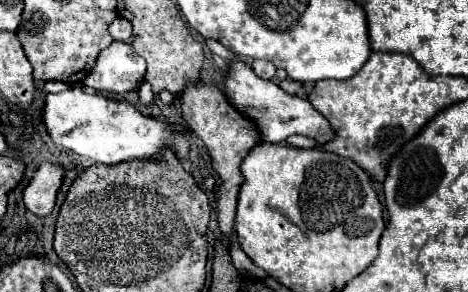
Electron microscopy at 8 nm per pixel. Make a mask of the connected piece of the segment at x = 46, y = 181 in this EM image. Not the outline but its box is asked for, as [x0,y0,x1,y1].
[23,162,63,218]

